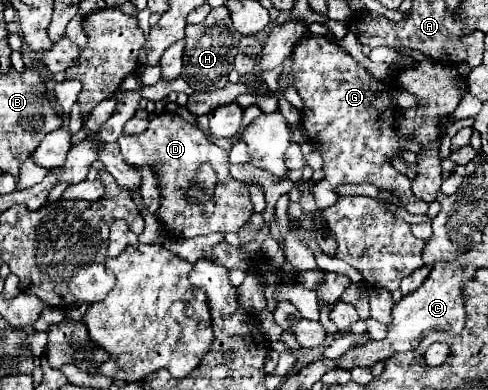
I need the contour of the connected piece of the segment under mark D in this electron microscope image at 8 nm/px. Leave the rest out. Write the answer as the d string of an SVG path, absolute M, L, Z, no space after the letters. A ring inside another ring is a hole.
M160 114L150 120L146 132L138 136L120 136L118 138L120 152L124 160L134 166L152 166L160 174L160 190L162 200L158 208L158 220L164 224L164 230L172 238L194 238L212 232L236 232L254 212L246 184L234 180L228 172L228 152L208 142L200 128L192 126L178 114ZM208 162L218 174L218 186L214 188L212 200L204 204L192 204L186 198L186 192L194 184L194 174L200 164Z

